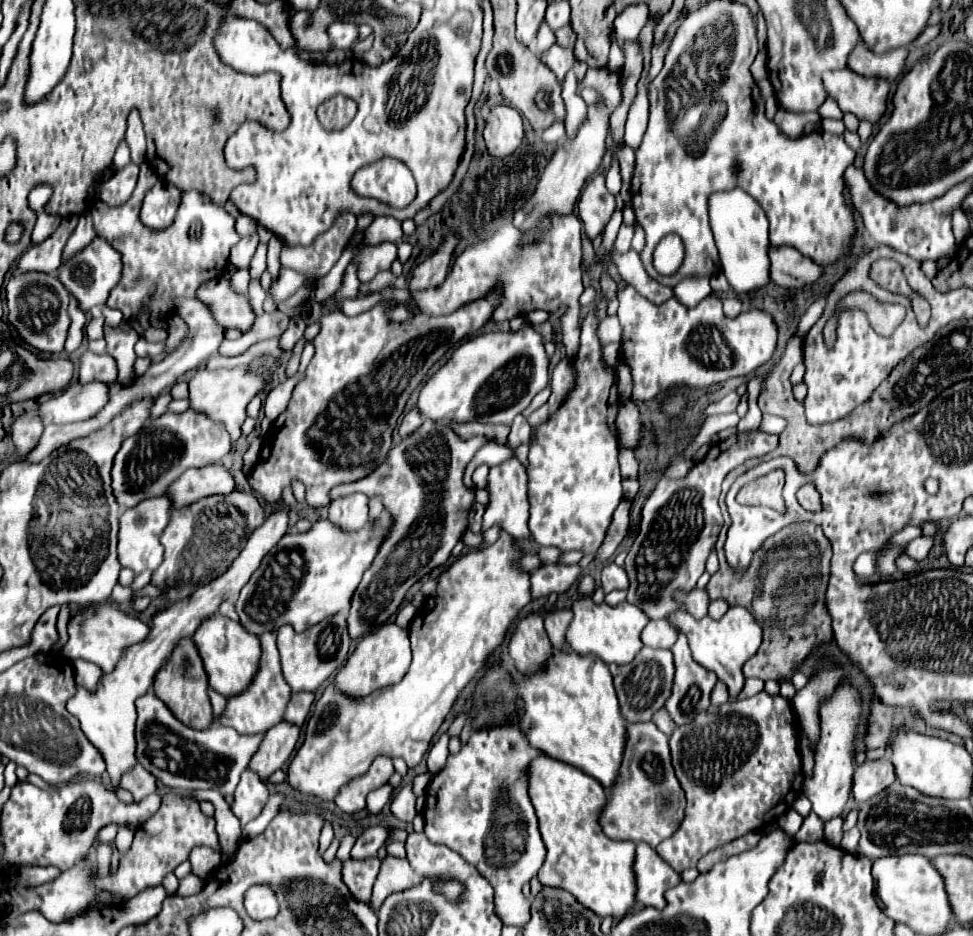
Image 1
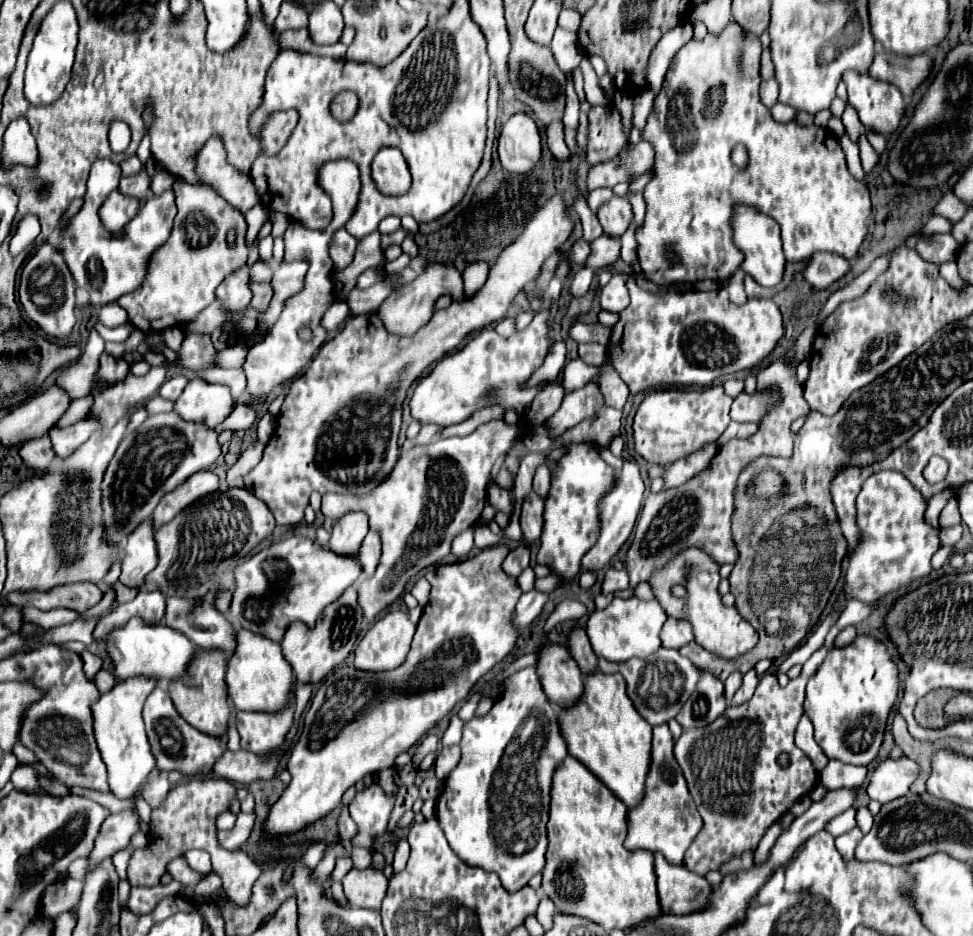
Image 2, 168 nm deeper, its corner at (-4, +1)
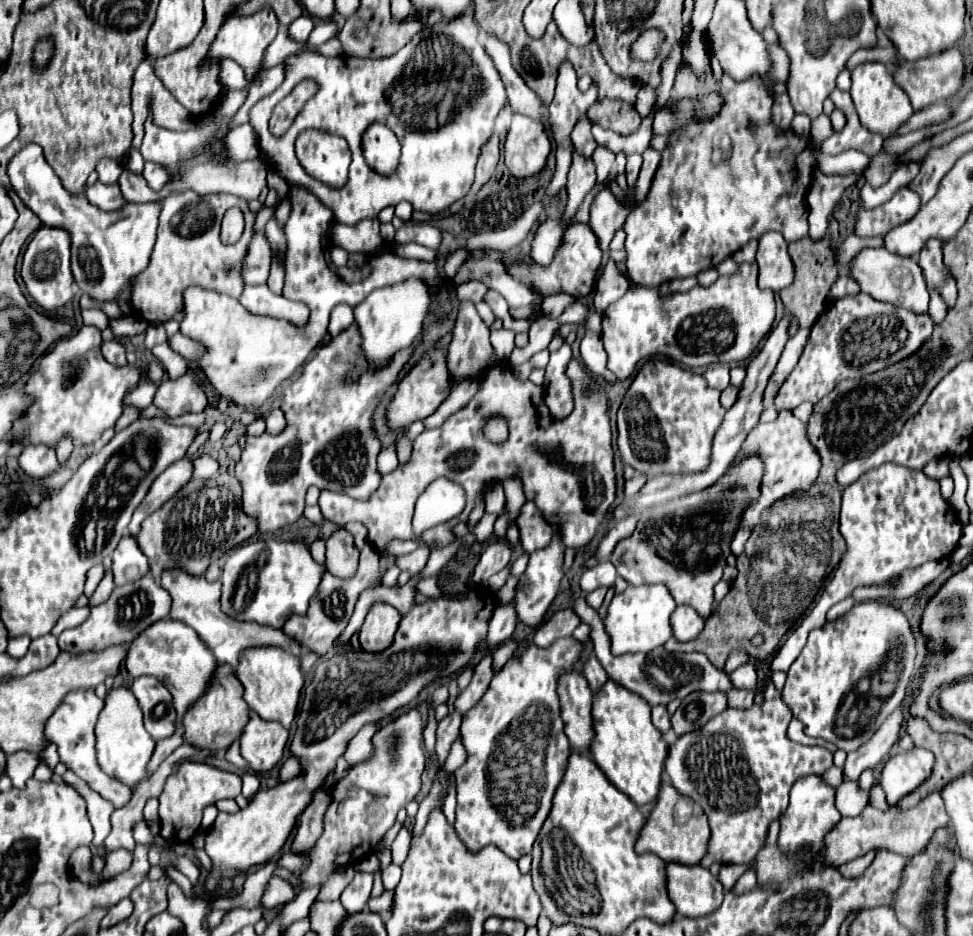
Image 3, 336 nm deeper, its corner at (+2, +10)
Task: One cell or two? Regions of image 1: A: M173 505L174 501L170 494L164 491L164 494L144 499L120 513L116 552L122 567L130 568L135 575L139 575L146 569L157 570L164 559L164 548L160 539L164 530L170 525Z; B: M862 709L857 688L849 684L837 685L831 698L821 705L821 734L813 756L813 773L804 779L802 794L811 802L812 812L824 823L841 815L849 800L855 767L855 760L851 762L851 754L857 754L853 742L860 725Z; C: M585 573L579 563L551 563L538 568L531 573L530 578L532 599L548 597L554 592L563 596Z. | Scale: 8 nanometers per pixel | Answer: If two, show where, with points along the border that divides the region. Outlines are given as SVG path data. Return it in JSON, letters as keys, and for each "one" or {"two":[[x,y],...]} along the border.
{"A":"one","B":"one","C":"one"}

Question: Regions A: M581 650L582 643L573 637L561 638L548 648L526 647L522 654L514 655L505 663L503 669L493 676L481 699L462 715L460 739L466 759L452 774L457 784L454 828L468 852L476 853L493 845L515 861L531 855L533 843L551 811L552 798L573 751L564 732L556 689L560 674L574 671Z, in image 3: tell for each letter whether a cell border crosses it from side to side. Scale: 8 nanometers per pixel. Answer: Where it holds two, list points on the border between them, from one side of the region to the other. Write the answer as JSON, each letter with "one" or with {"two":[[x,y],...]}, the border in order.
{"A":"one"}

